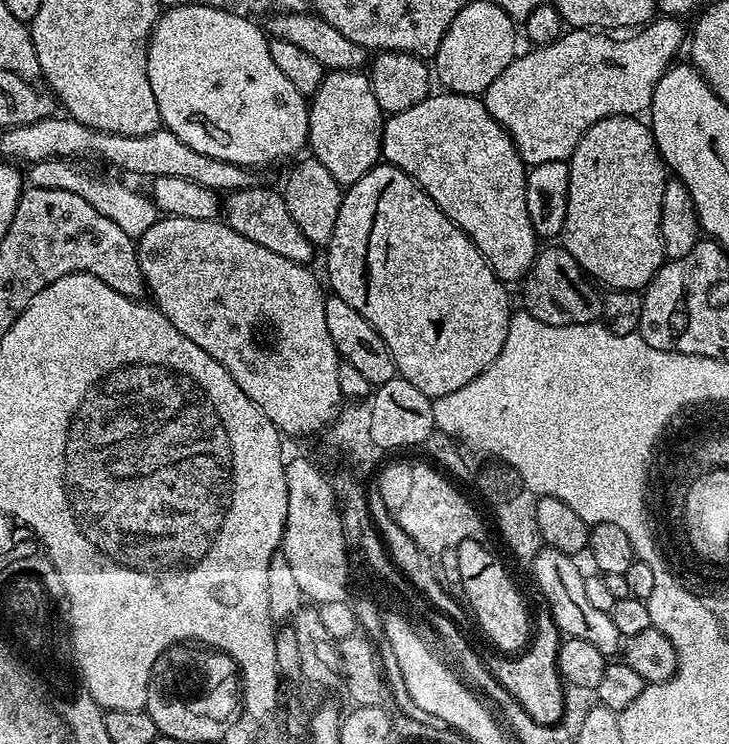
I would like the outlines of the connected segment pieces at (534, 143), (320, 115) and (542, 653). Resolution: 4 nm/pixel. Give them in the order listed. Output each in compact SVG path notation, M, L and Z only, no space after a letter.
M657 15L651 22L643 25L639 30L633 31L625 40L615 40L615 35L605 34L600 30L568 30L556 37L555 40L543 45L533 47L533 52L517 55L515 60L510 62L510 66L506 66L506 70L502 74L498 74L498 78L494 78L494 82L490 82L490 86L482 93L482 99L486 110L496 119L499 124L508 132L508 137L514 142L514 146L518 150L518 154L524 160L525 165L531 166L541 164L542 162L558 162L559 160L569 161L572 159L574 150L578 146L578 142L582 138L582 134L586 134L586 130L590 130L590 126L594 126L600 120L605 120L611 116L635 116L647 113L652 106L654 98L654 90L658 86L658 82L665 76L668 69L672 67L676 56L680 52L680 47L686 44L686 24L685 21L675 16Z
M325 71L322 82L318 86L318 90L312 93L308 105L307 147L310 152L312 148L311 155L318 162L322 162L322 166L326 166L326 170L330 170L330 174L334 174L334 178L339 184L342 186L353 184L358 182L358 178L362 178L367 174L373 166L381 163L382 153L380 147L384 137L385 119L386 114L378 106L378 98L374 98L372 81L363 71Z
M540 606L540 609L537 612L535 609L534 612L534 635L531 637L530 647L511 658L492 654L496 656L488 656L486 660L493 678L521 704L522 710L526 710L526 714L534 722L540 724L559 725L564 720L562 718L566 685L560 678L560 667L556 665L561 643L560 627L554 622L550 610L546 606Z

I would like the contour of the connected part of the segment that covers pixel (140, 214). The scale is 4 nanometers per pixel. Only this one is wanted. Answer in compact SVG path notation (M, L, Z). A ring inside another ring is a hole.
M64 158L39 160L38 163L27 169L27 183L33 188L70 190L74 194L86 198L86 202L90 202L90 206L94 206L94 210L98 210L98 214L110 218L110 222L116 223L121 230L126 230L126 234L133 238L146 234L146 230L150 230L150 226L154 226L154 222L161 219L162 213L156 208L156 203L153 202L151 195L144 193L143 196L142 193L135 192L130 185L123 184L120 180L103 180L100 176L79 172L72 164L75 163Z

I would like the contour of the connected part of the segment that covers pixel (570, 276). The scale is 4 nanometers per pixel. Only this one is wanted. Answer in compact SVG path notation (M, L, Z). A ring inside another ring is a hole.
M544 246L537 251L530 270L523 278L522 287L523 311L538 318L538 322L546 322L550 326L594 324L601 319L604 311L601 293L599 291L596 293L597 285L562 246Z

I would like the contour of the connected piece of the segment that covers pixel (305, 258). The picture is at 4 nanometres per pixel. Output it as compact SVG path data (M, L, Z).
M269 186L243 188L237 192L229 192L222 200L222 219L230 225L242 238L250 238L250 242L258 242L258 246L266 246L266 250L274 250L274 254L282 254L292 262L309 265L316 246L299 230L286 208L286 202L279 191Z

